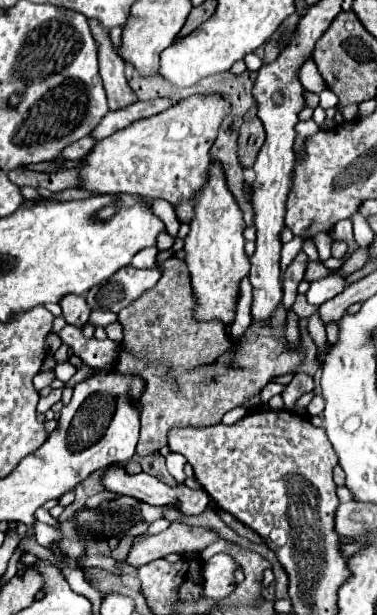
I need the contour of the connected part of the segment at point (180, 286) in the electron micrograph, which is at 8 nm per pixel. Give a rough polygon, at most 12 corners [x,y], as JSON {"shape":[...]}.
{"shape":[[189,269],[117,313],[145,379],[139,455],[217,425],[305,359],[285,329],[197,323]]}

